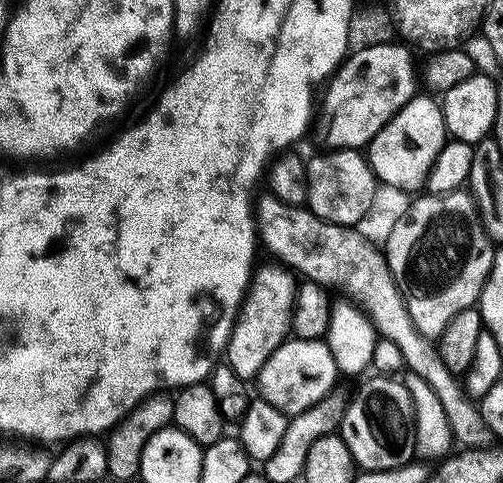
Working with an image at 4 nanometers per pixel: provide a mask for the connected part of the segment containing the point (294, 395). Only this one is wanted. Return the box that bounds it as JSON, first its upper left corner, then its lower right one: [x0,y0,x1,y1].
[256,338,340,418]

